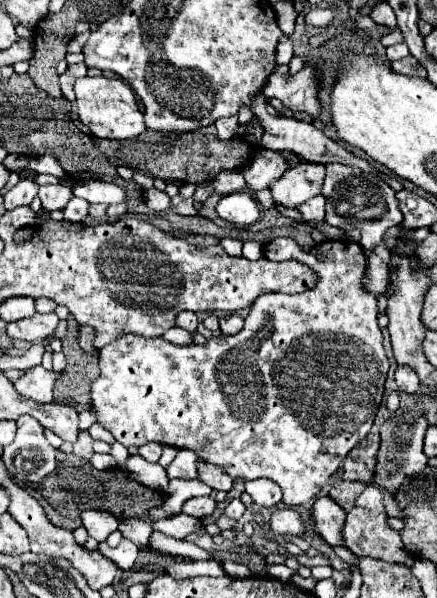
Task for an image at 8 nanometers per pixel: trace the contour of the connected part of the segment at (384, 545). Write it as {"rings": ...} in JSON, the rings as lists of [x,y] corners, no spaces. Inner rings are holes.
{"rings":[[[371,485],[365,487],[365,491],[355,501],[355,507],[347,513],[343,537],[345,537],[345,545],[357,557],[371,555],[371,557],[385,559],[389,563],[406,565],[406,553],[410,552],[405,549],[399,533],[387,525],[387,513],[385,513],[385,507],[383,507],[383,501],[381,501],[381,493]]]}

